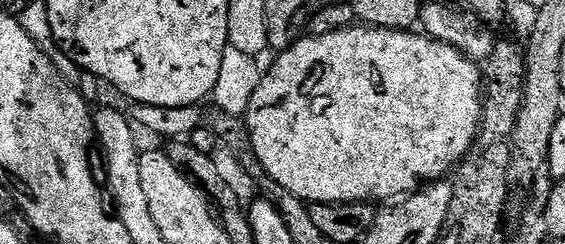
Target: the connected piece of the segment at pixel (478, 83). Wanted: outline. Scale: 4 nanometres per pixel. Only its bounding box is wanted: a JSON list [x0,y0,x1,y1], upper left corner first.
[244,27,483,205]

